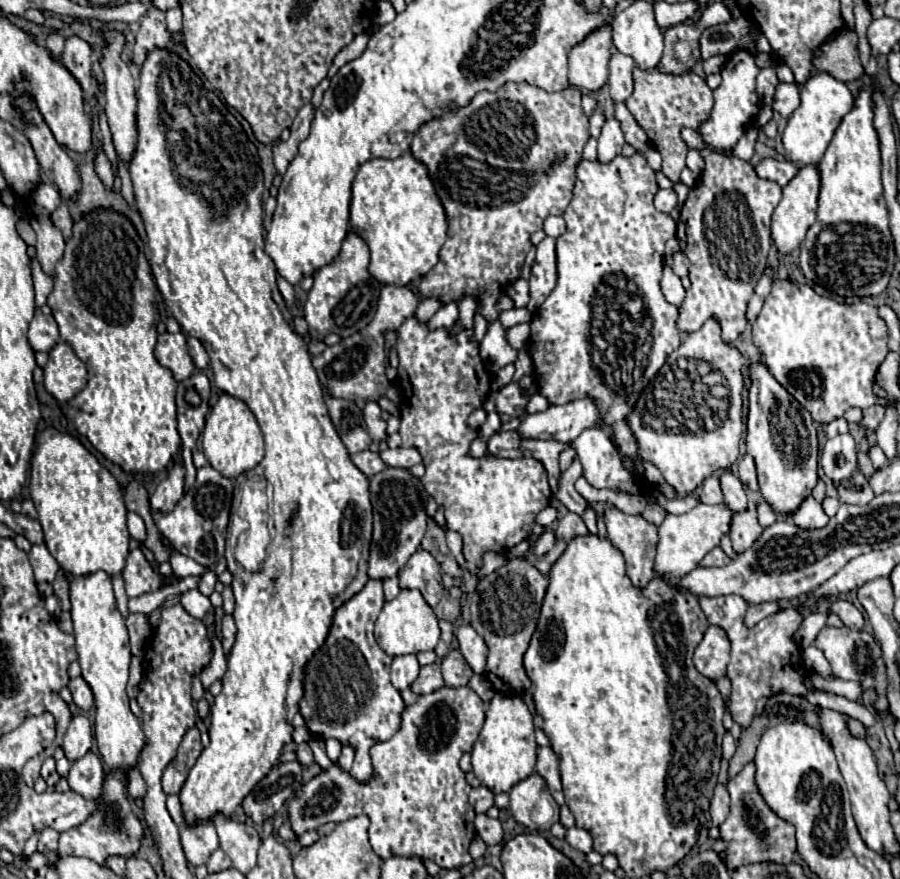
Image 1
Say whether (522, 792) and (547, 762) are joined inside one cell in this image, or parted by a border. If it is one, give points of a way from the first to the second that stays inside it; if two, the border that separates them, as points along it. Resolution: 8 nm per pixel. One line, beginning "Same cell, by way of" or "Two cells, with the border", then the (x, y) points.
Two cells, with the border (535, 773), (540, 774), (546, 781), (548, 790), (552, 793), (554, 800), (556, 800), (560, 807)

